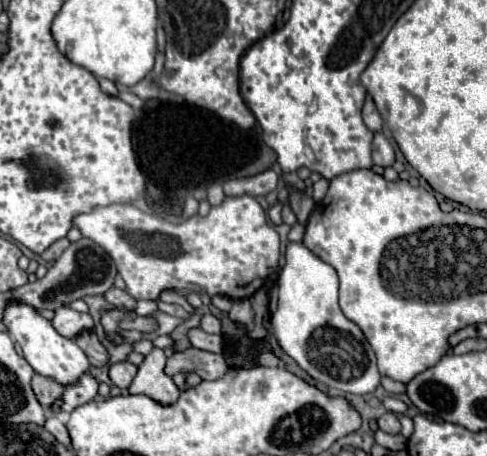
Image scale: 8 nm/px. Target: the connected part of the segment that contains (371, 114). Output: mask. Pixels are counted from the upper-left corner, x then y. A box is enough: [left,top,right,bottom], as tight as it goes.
[362,95,382,131]

